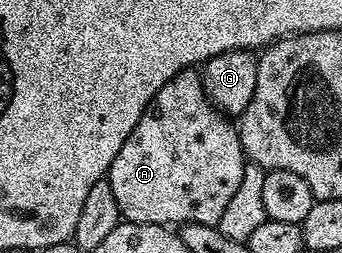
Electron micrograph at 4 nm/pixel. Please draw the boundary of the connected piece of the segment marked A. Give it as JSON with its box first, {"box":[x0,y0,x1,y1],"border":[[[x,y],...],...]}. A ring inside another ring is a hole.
{"box":[106,69,246,226],"border":[[[195,69],[183,70],[182,73],[175,74],[169,82],[162,84],[162,88],[158,88],[158,92],[152,98],[151,106],[144,111],[138,124],[134,124],[134,132],[130,132],[130,136],[126,136],[126,144],[122,144],[118,156],[114,156],[106,175],[110,187],[113,188],[114,199],[116,199],[120,209],[121,219],[125,222],[149,222],[155,226],[168,226],[173,224],[172,222],[176,222],[175,224],[193,222],[207,226],[216,226],[220,223],[222,208],[226,208],[226,204],[230,204],[230,200],[234,197],[234,192],[238,189],[238,183],[242,180],[242,172],[246,165],[244,145],[240,142],[237,127],[233,123],[231,126],[228,122],[231,121],[225,115],[212,109],[212,101],[206,96],[201,75]]]}

